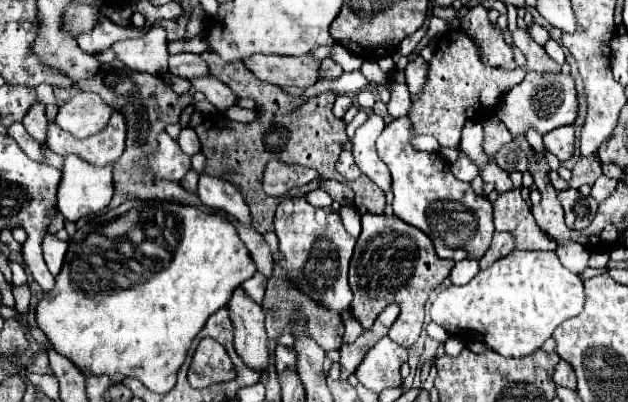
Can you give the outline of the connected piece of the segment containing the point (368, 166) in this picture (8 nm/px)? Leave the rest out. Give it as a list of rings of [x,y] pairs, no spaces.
[[[370,116],[370,120],[366,124],[362,124],[356,130],[356,136],[352,138],[352,154],[354,154],[354,160],[356,160],[358,168],[362,170],[362,174],[366,174],[384,192],[390,192],[390,188],[392,188],[390,172],[388,172],[386,164],[378,158],[376,148],[374,148],[374,142],[382,130],[384,130],[384,120],[380,116]]]

